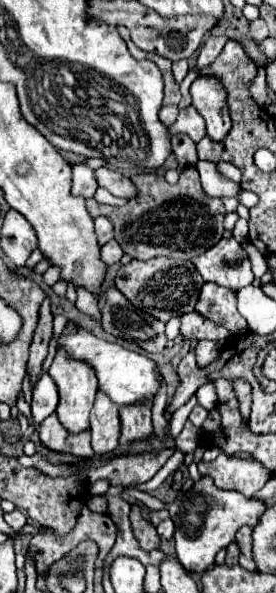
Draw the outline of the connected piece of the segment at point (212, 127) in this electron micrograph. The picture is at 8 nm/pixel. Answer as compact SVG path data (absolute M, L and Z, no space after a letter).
M197 77L191 85L191 105L205 119L209 139L217 143L221 143L231 129L225 91L221 87L223 85L213 77Z

